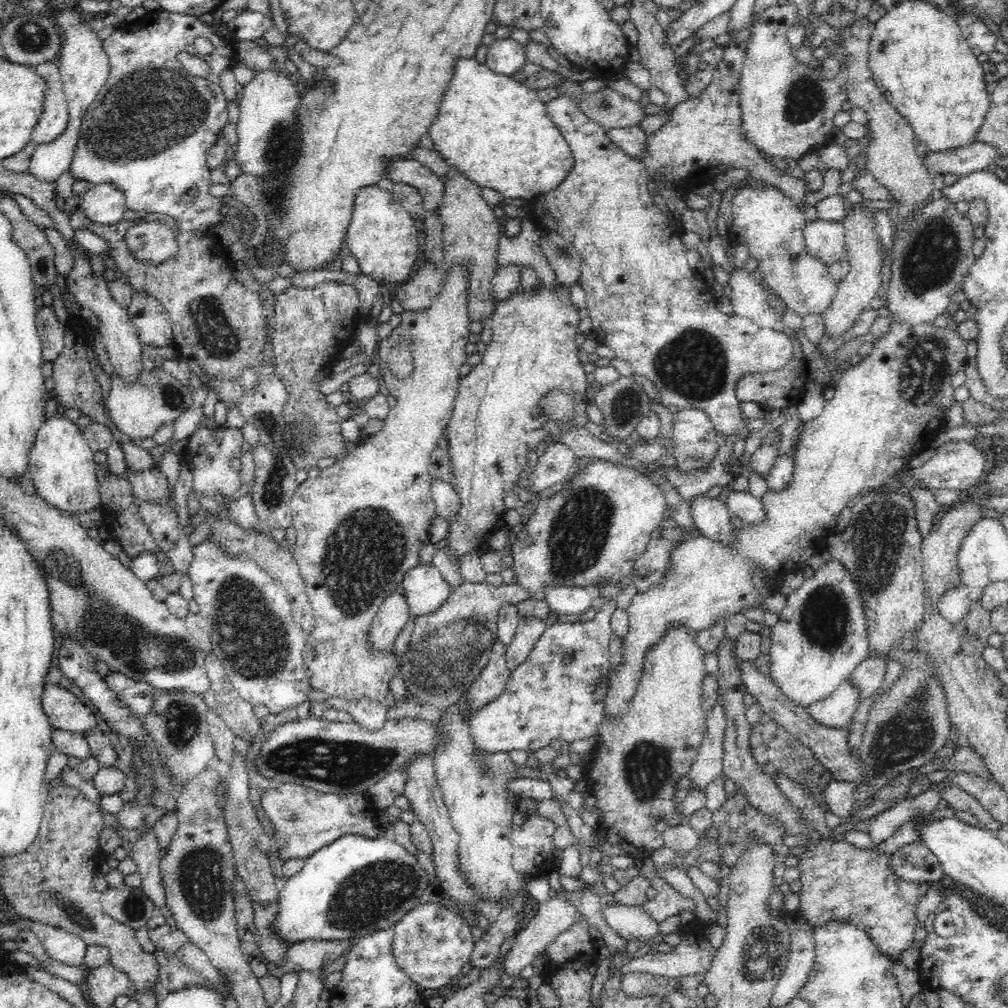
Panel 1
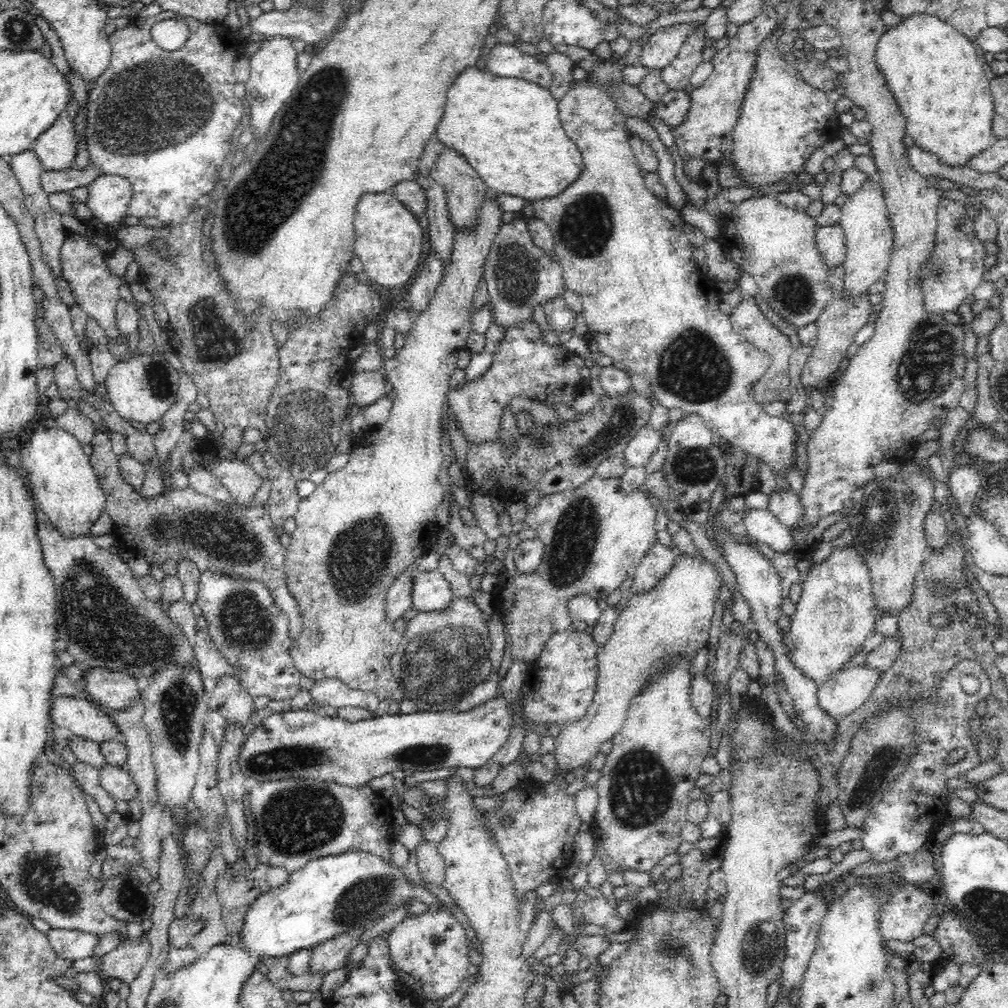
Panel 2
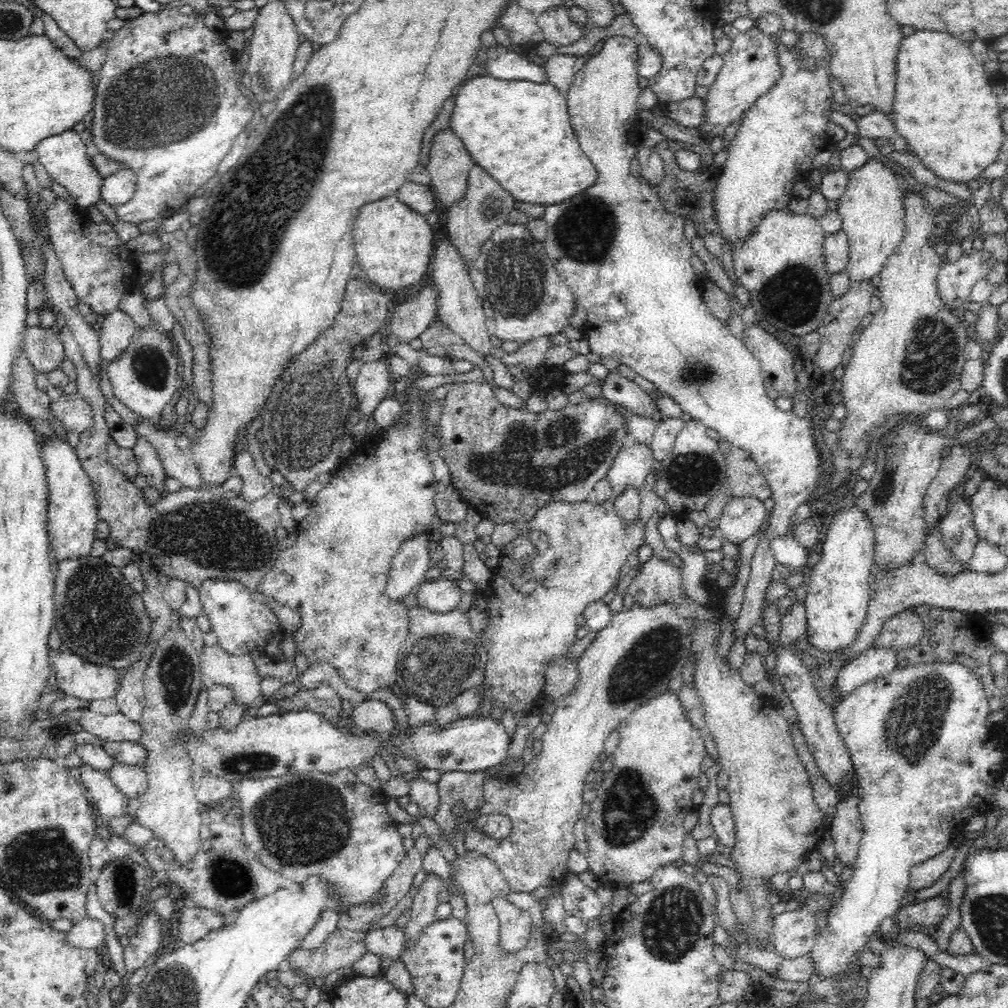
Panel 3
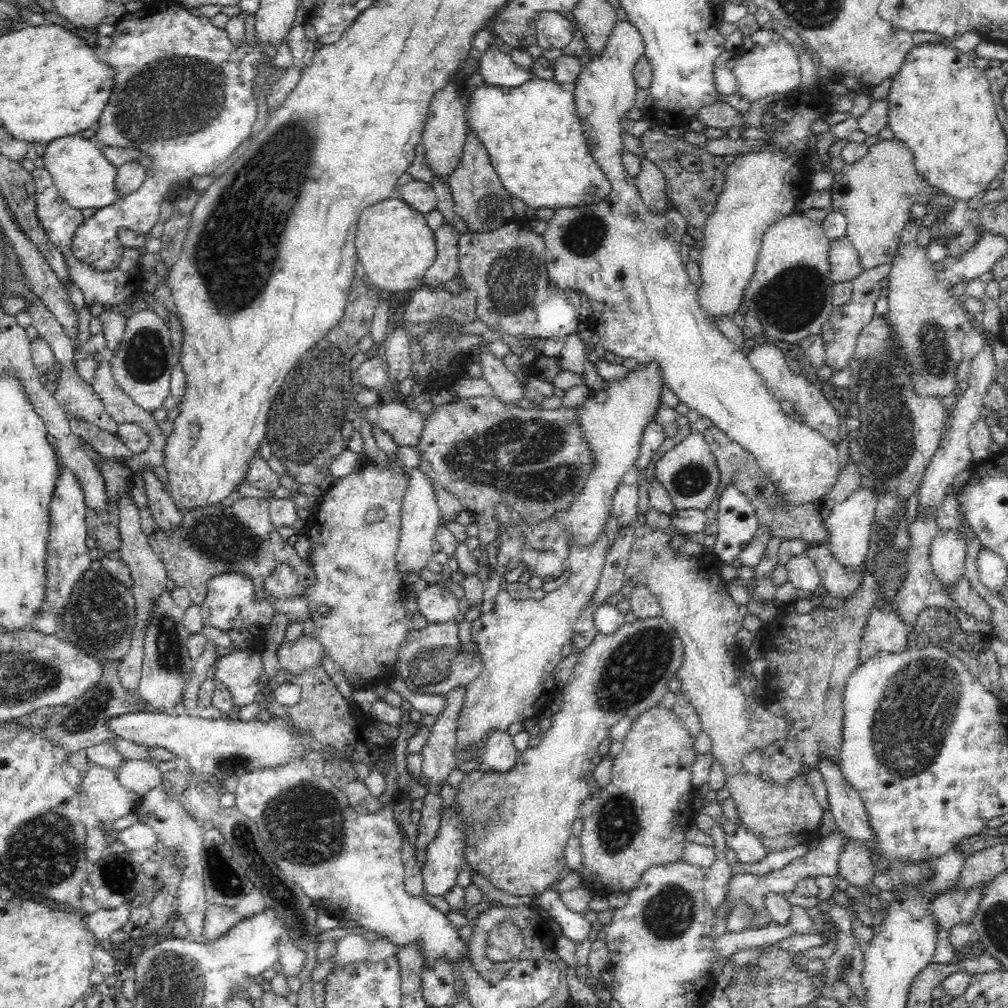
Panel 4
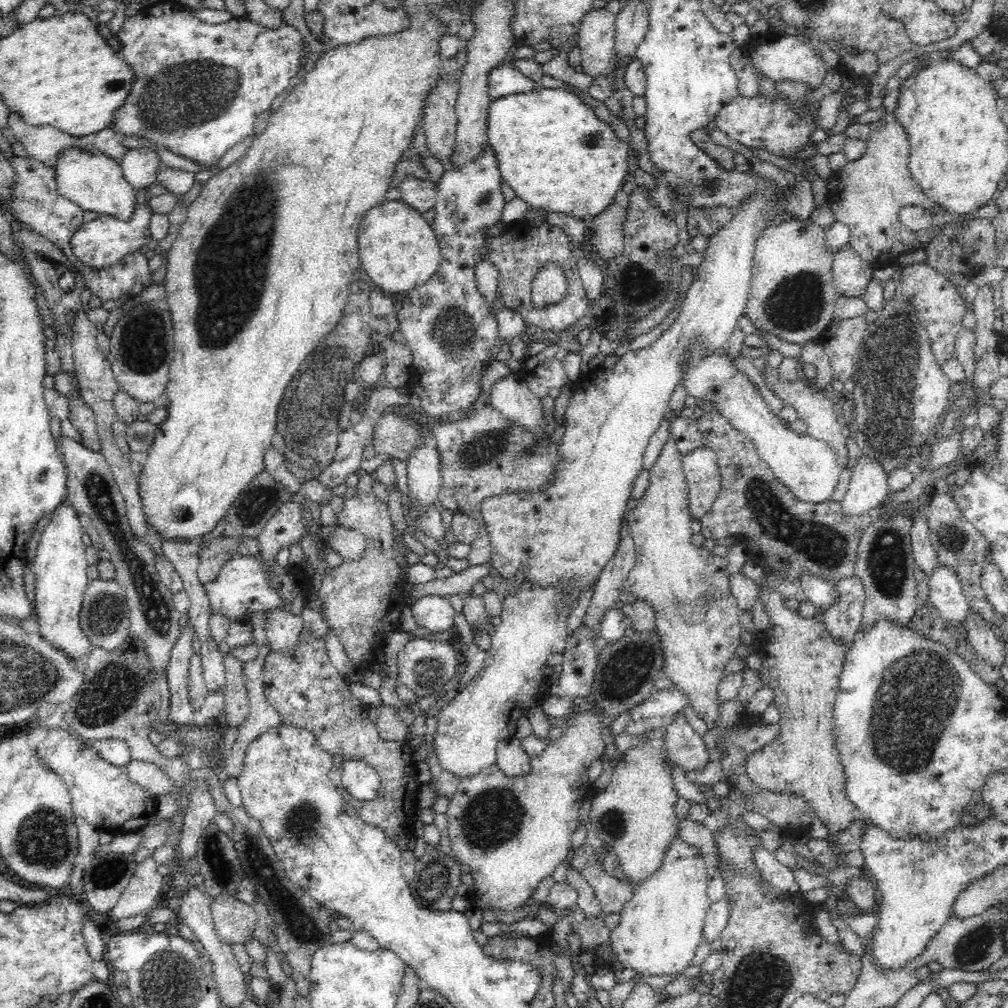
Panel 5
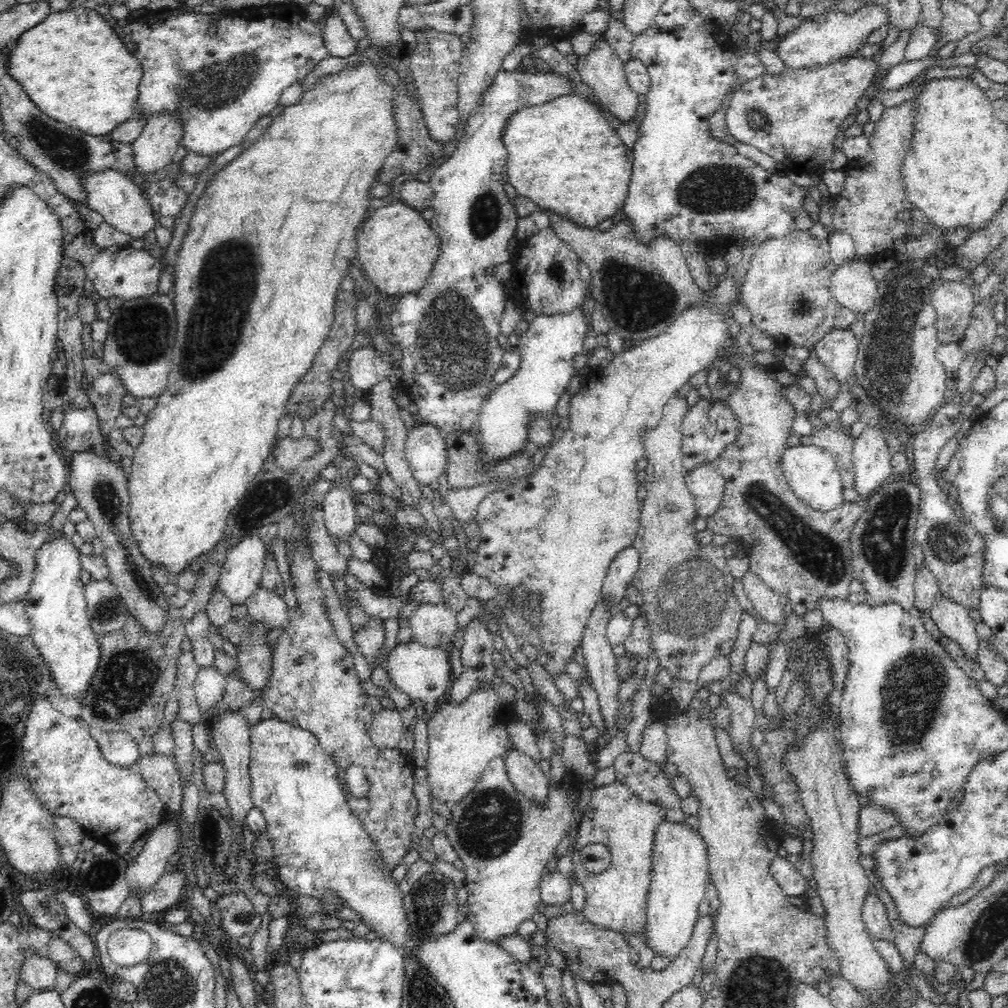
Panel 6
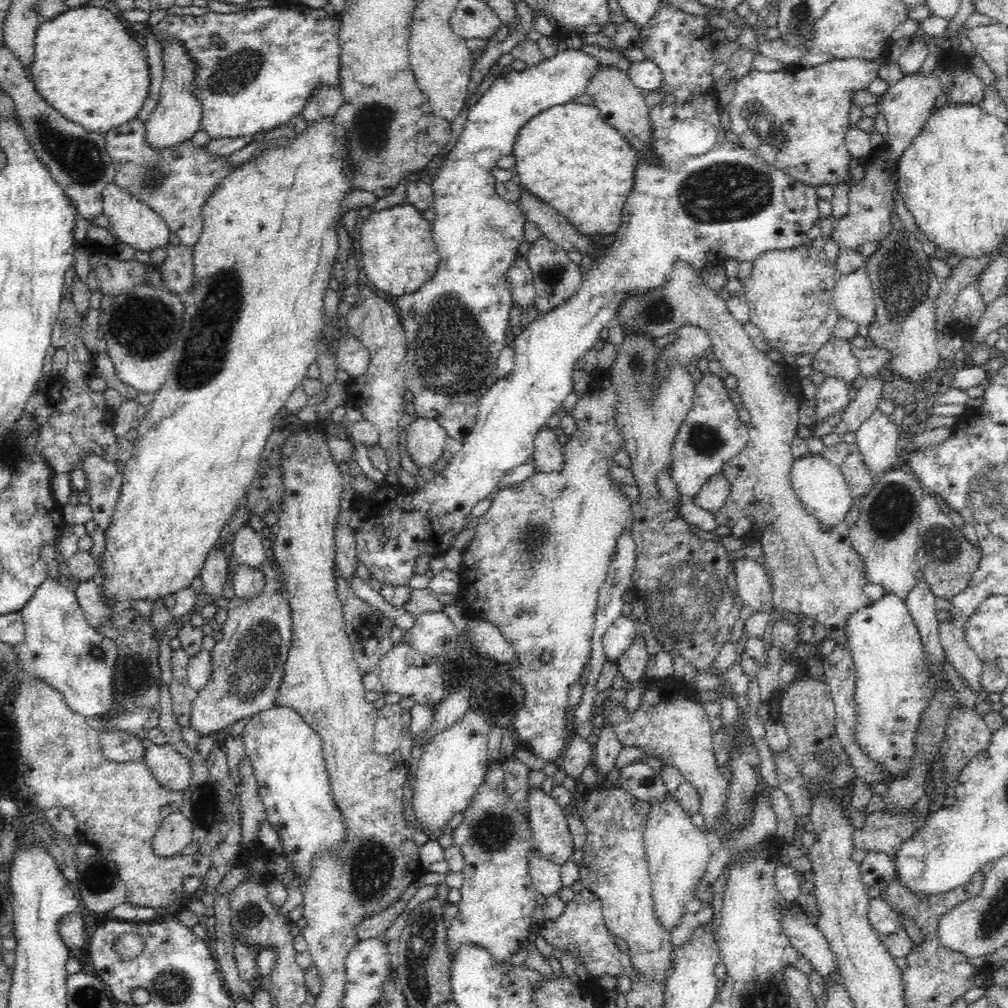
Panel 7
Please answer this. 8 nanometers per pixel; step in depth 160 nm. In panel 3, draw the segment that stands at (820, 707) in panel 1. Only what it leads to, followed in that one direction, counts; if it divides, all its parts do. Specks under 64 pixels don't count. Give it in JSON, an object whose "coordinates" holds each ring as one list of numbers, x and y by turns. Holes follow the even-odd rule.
{"coordinates":[[874,646,864,649,852,662,847,662,840,670,836,687,840,690,843,699,854,692,858,686,866,682,874,682,876,678,882,678,890,674,896,666,897,652,892,649,874,649]]}

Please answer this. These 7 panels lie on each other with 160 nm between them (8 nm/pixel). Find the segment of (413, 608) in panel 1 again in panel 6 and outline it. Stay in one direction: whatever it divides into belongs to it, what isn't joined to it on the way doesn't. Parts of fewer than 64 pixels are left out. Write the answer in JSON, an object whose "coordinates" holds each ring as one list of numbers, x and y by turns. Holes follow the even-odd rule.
{"coordinates":[[446,603,421,604,409,618,412,638,426,648,448,650,455,640,457,618]]}

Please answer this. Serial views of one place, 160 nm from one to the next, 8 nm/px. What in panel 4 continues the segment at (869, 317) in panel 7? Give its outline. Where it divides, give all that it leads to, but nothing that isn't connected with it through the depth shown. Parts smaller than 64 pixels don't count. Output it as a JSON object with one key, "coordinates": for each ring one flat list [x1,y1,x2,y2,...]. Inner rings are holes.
{"coordinates":[[846,235,831,242,829,265,832,280,835,283,854,280,863,271,858,251,852,246]]}

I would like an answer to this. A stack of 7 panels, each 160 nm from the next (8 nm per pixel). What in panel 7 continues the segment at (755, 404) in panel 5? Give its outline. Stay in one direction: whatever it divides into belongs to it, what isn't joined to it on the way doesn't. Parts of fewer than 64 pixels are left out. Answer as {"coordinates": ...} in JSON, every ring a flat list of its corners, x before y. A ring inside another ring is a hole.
{"coordinates":[[810,453,795,460,791,470,791,483,797,498,802,502,802,507,809,514,816,516,822,526,829,529,835,529,842,524,852,504,857,503,848,489,848,483,842,471,822,455]]}

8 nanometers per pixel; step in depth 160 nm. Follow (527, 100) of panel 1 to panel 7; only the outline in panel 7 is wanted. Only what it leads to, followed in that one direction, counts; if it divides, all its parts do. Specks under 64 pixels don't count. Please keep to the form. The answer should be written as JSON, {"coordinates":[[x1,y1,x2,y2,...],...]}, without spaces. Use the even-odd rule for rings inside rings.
{"coordinates":[[578,102,551,106,531,118,516,137,511,153,516,159,514,174,523,188,547,202,565,216,578,233,583,235,612,234,622,224,623,208,635,184,639,153,629,140,612,128,594,105]]}

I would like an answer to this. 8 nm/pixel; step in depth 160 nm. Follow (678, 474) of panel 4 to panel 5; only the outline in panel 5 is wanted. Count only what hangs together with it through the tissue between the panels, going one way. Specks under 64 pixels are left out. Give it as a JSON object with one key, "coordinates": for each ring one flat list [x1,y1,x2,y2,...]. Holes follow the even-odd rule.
{"coordinates":[[708,448,683,455,683,471,688,484,688,509,693,518,702,520,712,509,721,490,717,455]]}

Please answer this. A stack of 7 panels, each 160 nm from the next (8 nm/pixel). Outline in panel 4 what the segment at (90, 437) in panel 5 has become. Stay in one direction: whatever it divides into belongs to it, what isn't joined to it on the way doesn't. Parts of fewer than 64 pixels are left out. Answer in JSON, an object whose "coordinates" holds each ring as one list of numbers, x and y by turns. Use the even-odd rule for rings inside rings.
{"coordinates":[[75,416,69,418,71,431,82,437,90,446,106,458,130,458,133,452,116,435,97,426,80,420]]}

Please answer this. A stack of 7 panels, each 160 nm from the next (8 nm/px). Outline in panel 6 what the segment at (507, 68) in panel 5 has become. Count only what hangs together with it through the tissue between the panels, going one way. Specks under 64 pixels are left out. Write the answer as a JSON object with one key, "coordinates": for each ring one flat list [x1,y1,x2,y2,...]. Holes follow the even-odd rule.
{"coordinates":[[501,69,486,88,480,102,469,112,468,124,461,135,460,143,448,160,436,169,429,180,433,190,432,208,434,216,430,223,440,241,439,257,428,280,420,290,404,294,390,314,390,326,396,342,400,343,403,352,400,375,404,391,412,402,418,405,418,413,424,423,442,428,444,432,470,432,476,424,480,404,490,394,488,386,502,364,505,349,498,343,500,320,504,316,507,286,487,274,489,268,508,263,511,253,508,242,515,236,519,215,513,203,508,199,502,182,502,170,507,164,503,132,510,118,524,110,547,104,562,96,574,96,574,86,568,78,551,72,529,74,527,72,508,72]]}

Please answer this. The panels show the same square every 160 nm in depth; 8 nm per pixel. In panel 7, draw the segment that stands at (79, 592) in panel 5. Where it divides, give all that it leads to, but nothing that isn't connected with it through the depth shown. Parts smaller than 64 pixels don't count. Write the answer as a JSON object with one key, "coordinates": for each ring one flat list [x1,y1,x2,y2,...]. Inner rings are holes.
{"coordinates":[[62,574,47,578,23,606,20,611,25,623,25,638,14,648,13,664,42,677,59,690,74,713,106,720,109,712,115,709,114,664,118,651,114,643,88,624,77,601,74,583]]}

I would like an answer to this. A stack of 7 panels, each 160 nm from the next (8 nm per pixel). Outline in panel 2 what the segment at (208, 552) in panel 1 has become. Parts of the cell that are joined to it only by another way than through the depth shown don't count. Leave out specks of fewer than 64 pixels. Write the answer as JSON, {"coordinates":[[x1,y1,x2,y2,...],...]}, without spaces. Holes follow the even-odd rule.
{"coordinates":[[202,573,199,578,197,603,208,624,207,632,224,655,228,664,236,671,239,683,254,699,258,696,269,696,270,700,284,700,294,698,302,688,300,687,301,672,296,668,290,654,289,635,291,619,272,597,272,593,258,581,240,580,240,577,228,577,226,574]]}

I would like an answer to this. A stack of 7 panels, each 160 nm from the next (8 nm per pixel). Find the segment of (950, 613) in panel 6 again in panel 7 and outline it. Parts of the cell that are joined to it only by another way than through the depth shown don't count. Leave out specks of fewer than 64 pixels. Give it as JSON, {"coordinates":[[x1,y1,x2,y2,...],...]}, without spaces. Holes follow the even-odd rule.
{"coordinates":[[946,619,940,623,940,641,945,656,960,676,968,682,972,691,976,692,978,701,982,700,979,693,982,690,980,677,983,662,976,656,975,651,968,645,965,638,965,629]]}

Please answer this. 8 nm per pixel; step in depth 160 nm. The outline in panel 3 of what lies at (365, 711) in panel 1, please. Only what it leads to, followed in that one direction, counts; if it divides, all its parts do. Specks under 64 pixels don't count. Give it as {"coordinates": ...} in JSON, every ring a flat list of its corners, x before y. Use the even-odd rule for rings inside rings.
{"coordinates":[[316,662,316,664,308,664,309,667,301,674,298,675,297,680,300,681,302,687,311,689,315,687,316,683,327,682,342,700,348,700,353,705,366,702,370,699,370,695,366,693,357,692,356,689,348,688,345,680,340,676,340,673,327,662]]}

